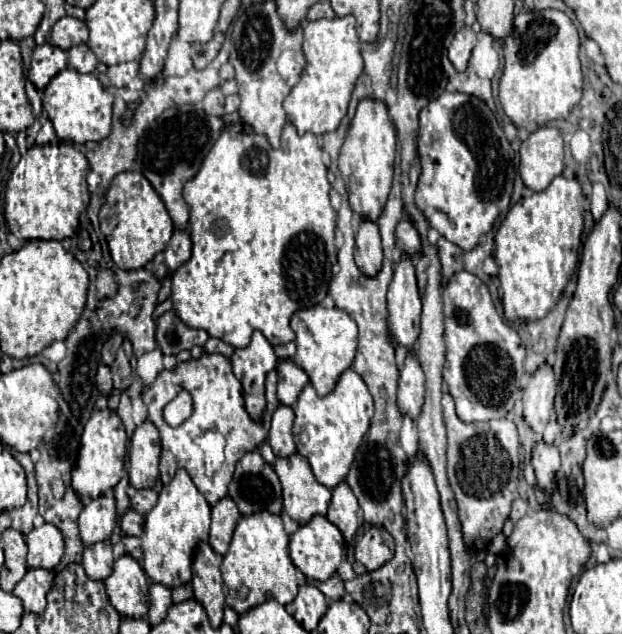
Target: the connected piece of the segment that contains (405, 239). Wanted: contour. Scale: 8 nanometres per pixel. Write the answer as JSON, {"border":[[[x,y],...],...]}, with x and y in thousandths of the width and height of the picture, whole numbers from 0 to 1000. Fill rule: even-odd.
{"border":[[[656,345],[640,352],[637,377],[643,383],[643,393],[656,396],[659,402],[675,396],[675,371],[669,371],[669,358],[662,358],[662,352],[656,352]]]}

